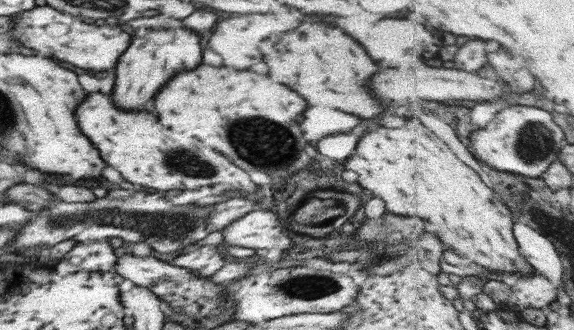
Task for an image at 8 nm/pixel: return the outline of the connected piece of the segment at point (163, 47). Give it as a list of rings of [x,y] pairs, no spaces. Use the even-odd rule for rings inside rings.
[[[137,29],[131,35],[131,43],[119,55],[115,65],[115,85],[113,85],[113,101],[119,109],[139,111],[145,109],[145,103],[157,93],[157,89],[177,71],[193,69],[199,65],[199,37],[191,31],[177,29],[165,31],[161,29]]]

